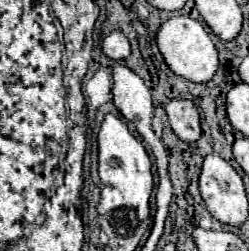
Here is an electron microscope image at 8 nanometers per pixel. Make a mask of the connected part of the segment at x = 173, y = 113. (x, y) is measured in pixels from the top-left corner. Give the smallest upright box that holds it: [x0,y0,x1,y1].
[166,99,200,143]

